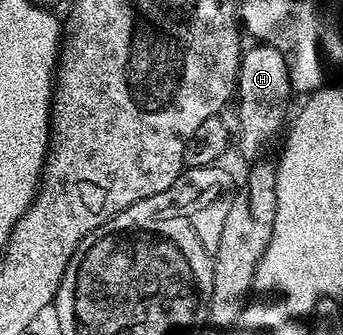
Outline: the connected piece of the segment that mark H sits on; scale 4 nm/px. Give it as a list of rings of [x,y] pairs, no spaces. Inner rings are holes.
[[[256,42],[251,46],[253,48],[245,47],[241,51],[234,93],[236,120],[240,123],[240,152],[248,162],[255,161],[263,153],[260,151],[275,138],[276,131],[285,127],[286,117],[289,115],[288,99],[294,96],[284,55],[269,44]]]

